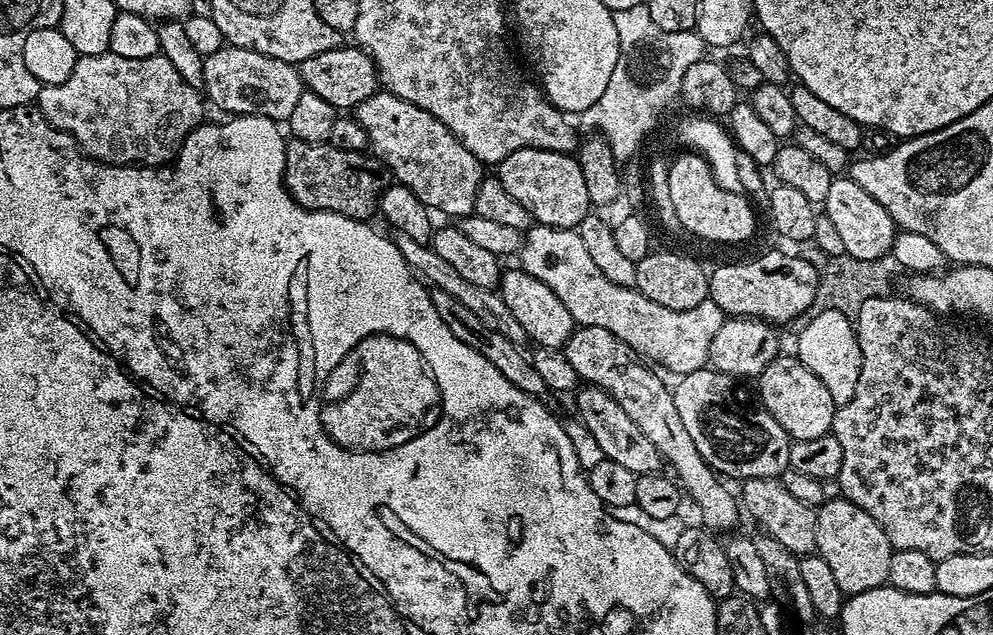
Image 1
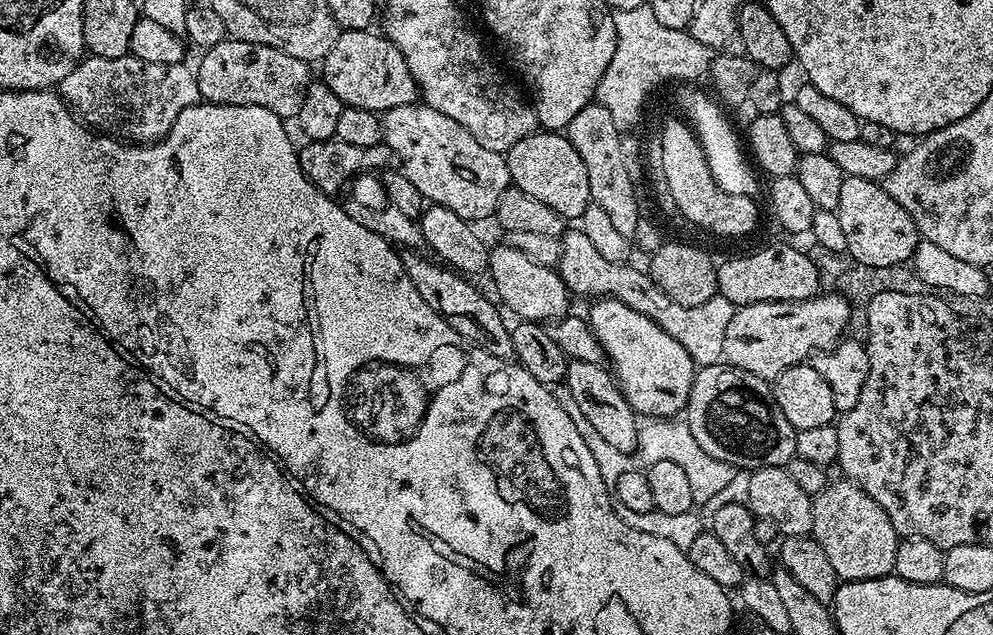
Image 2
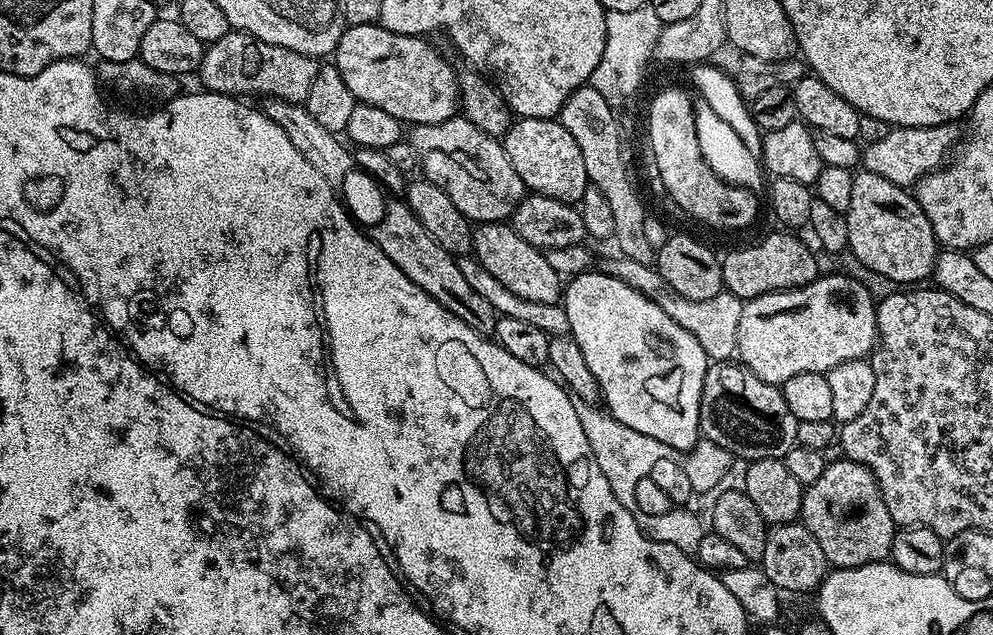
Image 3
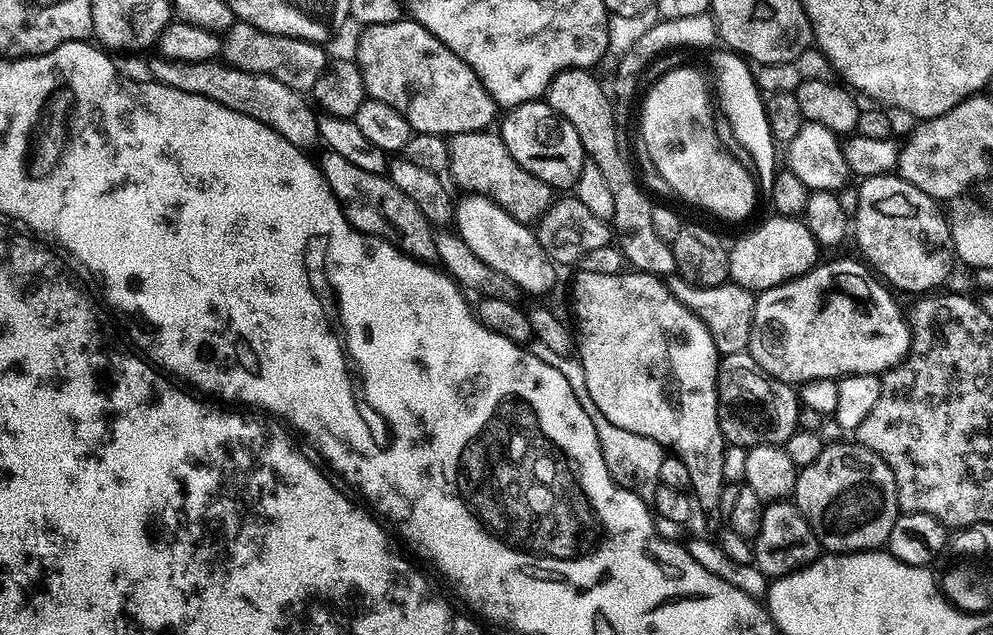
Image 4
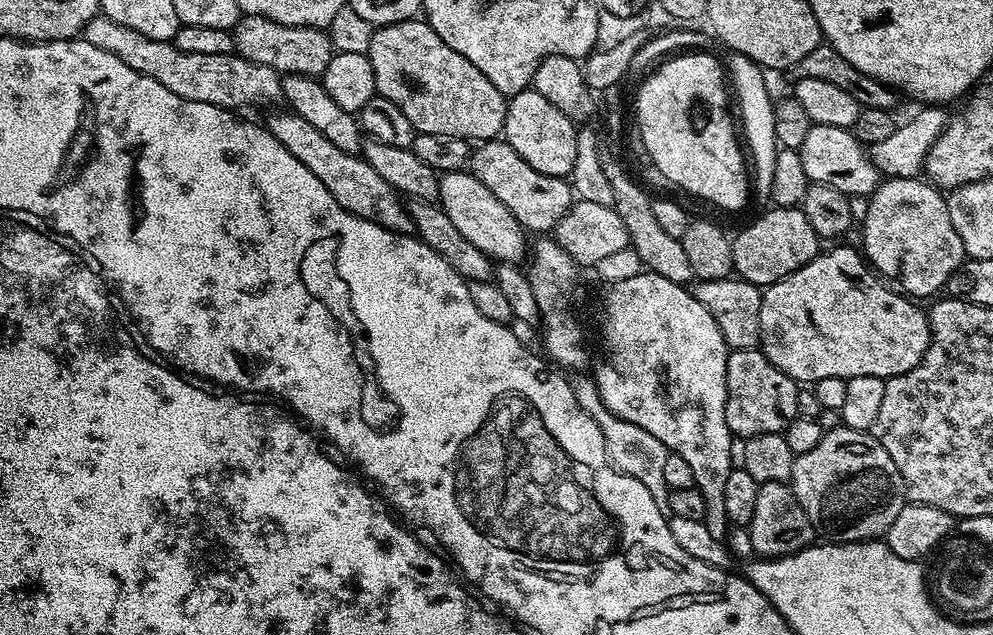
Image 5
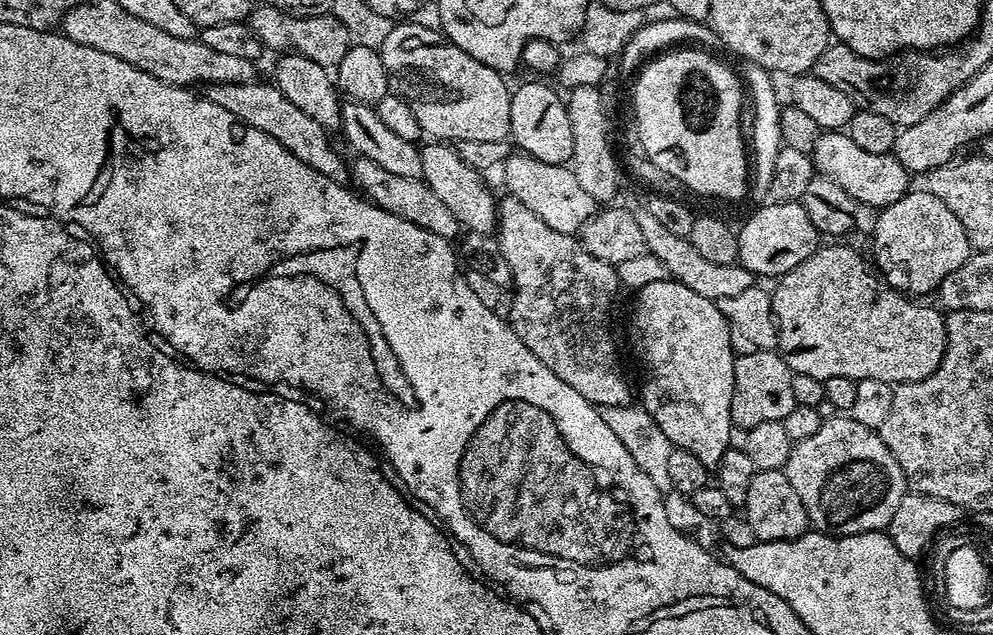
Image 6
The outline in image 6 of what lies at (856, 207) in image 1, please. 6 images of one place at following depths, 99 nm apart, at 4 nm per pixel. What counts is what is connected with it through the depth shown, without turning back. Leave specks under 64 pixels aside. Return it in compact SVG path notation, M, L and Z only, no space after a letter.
M910 190L902 198L898 198L898 202L879 209L877 225L870 235L870 241L872 252L876 255L875 267L884 283L916 298L923 297L920 296L923 292L935 293L942 278L946 278L946 274L951 274L953 270L958 270L958 266L962 266L962 262L966 262L974 251L972 243L966 238L966 230L962 230L962 222L954 218L954 210L950 210L946 202L934 198L934 194L927 190Z

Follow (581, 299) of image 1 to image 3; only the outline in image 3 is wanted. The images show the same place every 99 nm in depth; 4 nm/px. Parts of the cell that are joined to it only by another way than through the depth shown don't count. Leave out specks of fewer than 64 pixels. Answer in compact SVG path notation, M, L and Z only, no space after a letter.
M623 258L615 259L602 264L603 271L634 286L636 290L646 294L646 298L650 298L655 304L662 306L662 310L666 310L666 314L670 314L670 318L674 318L674 322L678 322L678 326L682 326L682 330L690 330L690 334L694 334L694 338L698 338L702 350L706 350L709 361L728 362L736 356L738 322L742 322L745 301L739 300L733 292L727 290L719 292L714 298L705 300L682 298L682 294L678 294L678 290L674 290L674 286L670 286L670 282L666 282L666 278L662 278L660 271L652 264L643 264Z

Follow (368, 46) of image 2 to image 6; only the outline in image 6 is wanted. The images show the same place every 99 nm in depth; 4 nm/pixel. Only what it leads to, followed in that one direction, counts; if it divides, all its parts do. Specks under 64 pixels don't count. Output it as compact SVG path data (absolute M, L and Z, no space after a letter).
M400 22L393 26L390 34L386 34L386 42L382 42L378 51L382 66L386 66L389 93L408 103L414 118L418 118L418 126L425 137L436 142L457 142L464 139L498 142L509 139L512 92L504 81L507 79L490 66L478 62L478 58L470 58L466 50L454 46L454 42L450 42L443 32L419 22Z

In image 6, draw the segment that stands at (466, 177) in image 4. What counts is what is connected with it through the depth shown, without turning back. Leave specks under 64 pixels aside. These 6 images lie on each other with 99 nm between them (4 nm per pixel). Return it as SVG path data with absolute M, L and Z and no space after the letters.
M513 154L506 158L502 165L504 171L504 184L507 191L522 206L527 206L529 210L534 210L550 230L558 230L569 234L579 233L590 217L595 216L598 205L586 190L582 190L578 178L572 173L571 167L563 164L547 164L538 162L538 158L525 156L523 154Z

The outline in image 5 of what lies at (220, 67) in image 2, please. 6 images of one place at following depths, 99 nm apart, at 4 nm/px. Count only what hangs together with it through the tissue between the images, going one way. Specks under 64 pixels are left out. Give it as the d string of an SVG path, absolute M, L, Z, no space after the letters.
M241 15L236 27L231 29L235 55L262 66L270 66L281 74L290 76L323 77L326 66L334 54L332 40L323 28L286 26L261 16Z

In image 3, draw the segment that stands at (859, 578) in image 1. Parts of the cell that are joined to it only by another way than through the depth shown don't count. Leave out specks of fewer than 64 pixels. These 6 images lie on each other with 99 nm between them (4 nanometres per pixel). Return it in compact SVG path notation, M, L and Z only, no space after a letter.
M847 458L825 463L818 482L807 485L800 520L822 546L832 568L857 568L887 561L898 525L890 518L882 490L865 464Z

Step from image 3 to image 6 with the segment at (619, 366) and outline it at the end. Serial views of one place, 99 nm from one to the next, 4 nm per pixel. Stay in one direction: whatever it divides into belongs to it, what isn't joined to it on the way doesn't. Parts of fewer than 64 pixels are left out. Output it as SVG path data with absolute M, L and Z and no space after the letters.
M674 279L663 280L662 282L650 282L650 286L642 286L636 293L636 305L632 308L632 336L636 339L636 348L640 351L640 360L644 363L644 385L638 388L638 400L642 407L649 412L651 418L658 424L659 429L666 438L670 440L673 448L690 450L690 454L702 462L709 470L715 469L720 463L722 454L730 444L730 428L732 427L732 395L734 394L734 366L736 365L736 356L732 352L732 340L734 333L729 328L726 318L722 314L719 303L710 298L702 298L702 294L694 294L690 286L682 286L682 282Z

